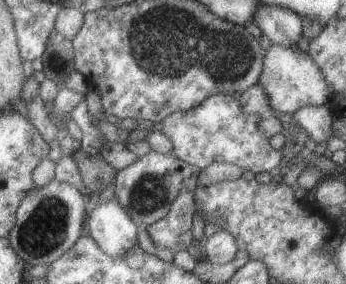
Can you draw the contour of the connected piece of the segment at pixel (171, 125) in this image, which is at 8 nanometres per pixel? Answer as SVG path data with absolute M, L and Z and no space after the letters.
M228 93L205 98L190 110L176 111L161 120L161 132L170 138L174 156L196 168L206 168L212 162L236 164L244 171L274 173L281 160L279 150L274 150L268 138L258 130L262 117L242 112L239 102Z

